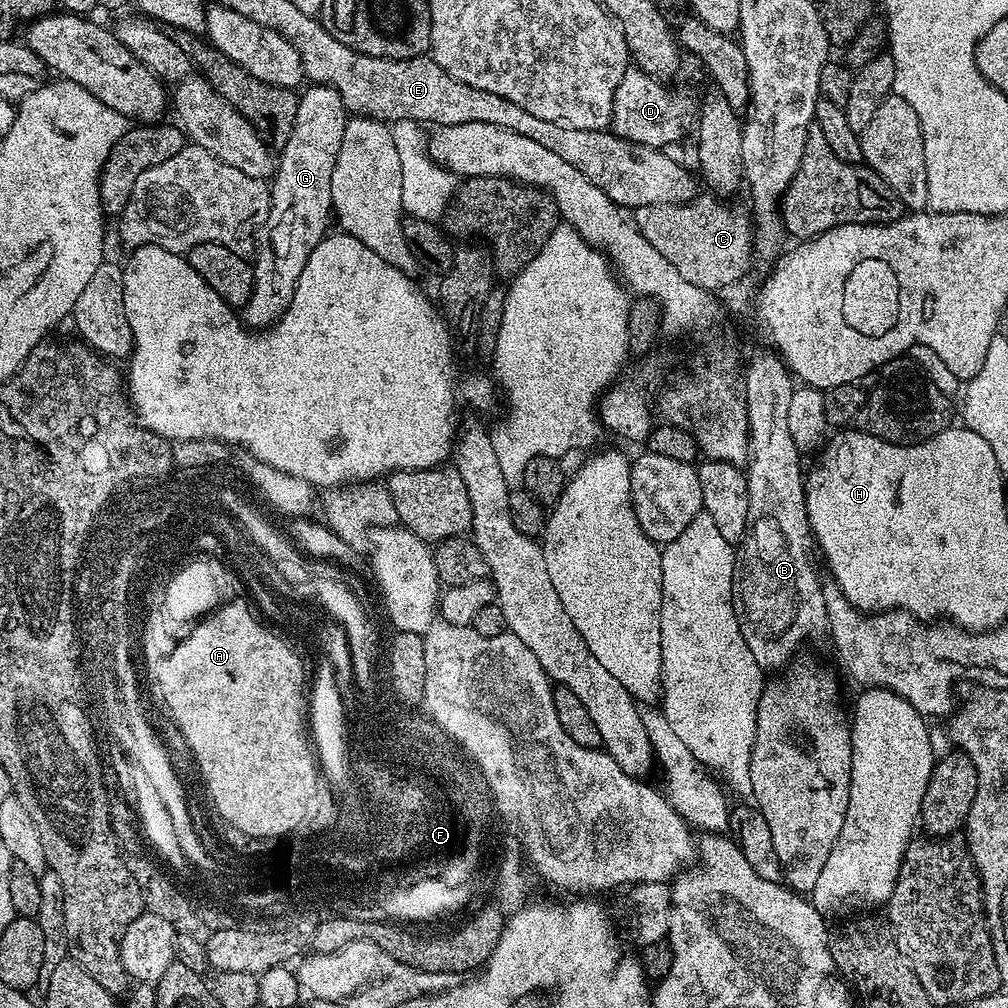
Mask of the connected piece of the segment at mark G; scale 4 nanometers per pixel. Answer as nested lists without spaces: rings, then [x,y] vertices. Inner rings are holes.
[[[309,83],[299,93],[299,98],[294,130],[287,142],[279,149],[276,175],[270,180],[272,205],[264,227],[259,233],[258,247],[252,264],[254,290],[242,309],[243,323],[252,330],[263,330],[282,318],[282,314],[294,298],[298,278],[302,278],[302,269],[306,267],[306,258],[310,258],[314,246],[318,246],[318,242],[324,239],[329,231],[328,220],[330,224],[330,217],[333,215],[330,174],[334,174],[338,150],[342,150],[342,134],[346,134],[350,113],[342,102],[342,94],[338,94],[338,90],[325,84]]]

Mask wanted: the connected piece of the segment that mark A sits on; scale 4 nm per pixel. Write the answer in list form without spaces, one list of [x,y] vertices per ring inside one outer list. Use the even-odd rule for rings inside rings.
[[[236,598],[232,608],[221,604],[215,609],[210,618],[206,618],[201,624],[193,624],[189,634],[176,645],[176,649],[165,656],[158,665],[158,686],[164,687],[164,697],[167,704],[172,704],[172,713],[180,720],[181,727],[185,728],[186,735],[194,742],[196,757],[200,759],[205,772],[206,782],[204,791],[216,808],[217,814],[230,826],[242,830],[242,834],[262,836],[266,832],[281,833],[287,837],[296,831],[304,820],[306,808],[310,806],[310,800],[317,794],[318,781],[322,773],[318,767],[318,757],[314,751],[314,745],[310,739],[310,700],[306,695],[306,676],[304,680],[304,664],[296,660],[292,652],[288,652],[288,644],[280,636],[271,632],[273,629],[267,623],[259,624],[256,616],[244,605],[243,599]]]

